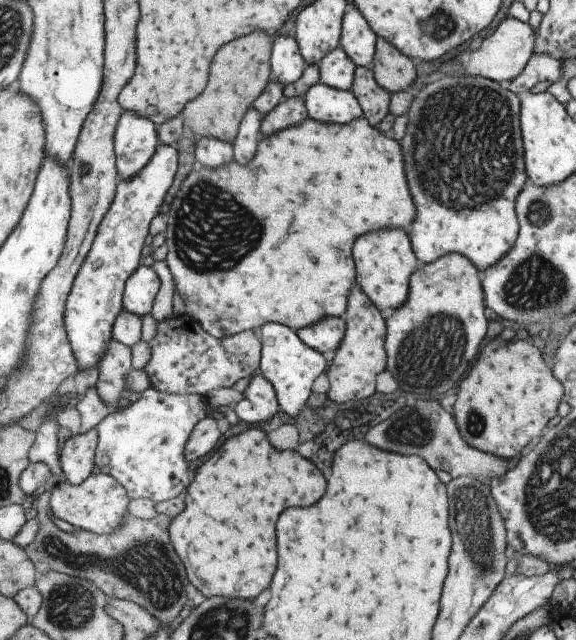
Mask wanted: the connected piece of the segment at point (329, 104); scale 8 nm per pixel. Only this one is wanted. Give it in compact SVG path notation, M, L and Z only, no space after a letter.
M318 81L302 95L308 118L342 125L360 118L363 113L350 89L339 90Z

